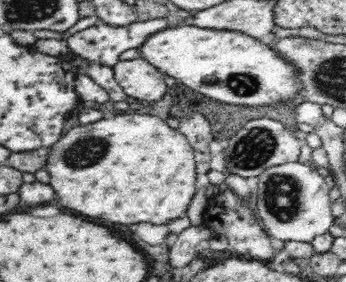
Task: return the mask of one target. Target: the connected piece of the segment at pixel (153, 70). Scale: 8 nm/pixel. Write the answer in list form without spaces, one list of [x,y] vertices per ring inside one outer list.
[[[145,58],[119,60],[112,68],[114,78],[127,95],[151,102],[163,99],[167,87],[163,72]]]

